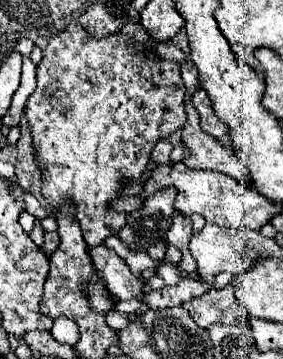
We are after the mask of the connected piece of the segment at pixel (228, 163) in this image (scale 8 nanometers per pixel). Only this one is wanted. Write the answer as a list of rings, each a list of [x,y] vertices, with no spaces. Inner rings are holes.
[[[184,97],[184,109],[188,113],[186,125],[182,127],[182,143],[186,145],[184,149],[184,159],[182,163],[188,169],[208,169],[208,171],[220,171],[226,173],[244,185],[252,185],[248,169],[236,159],[234,151],[202,131],[198,113],[192,105],[190,97]]]

